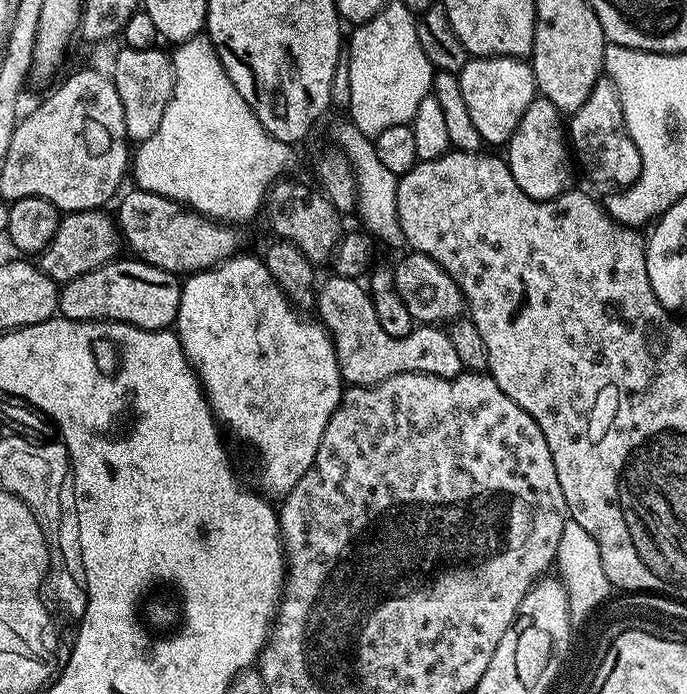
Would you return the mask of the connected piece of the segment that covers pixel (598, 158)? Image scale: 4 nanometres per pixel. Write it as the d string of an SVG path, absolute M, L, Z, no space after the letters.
M600 79L594 90L590 90L590 98L582 102L577 112L571 113L570 148L578 164L580 159L585 174L596 184L609 184L615 190L623 190L639 178L642 162L624 125L620 95L611 80Z

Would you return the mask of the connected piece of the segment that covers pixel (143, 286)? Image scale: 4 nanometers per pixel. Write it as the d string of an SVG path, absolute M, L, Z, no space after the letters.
M117 258L67 281L60 288L59 315L66 320L103 320L153 330L175 325L182 287L177 273L156 268L139 258L131 259Z

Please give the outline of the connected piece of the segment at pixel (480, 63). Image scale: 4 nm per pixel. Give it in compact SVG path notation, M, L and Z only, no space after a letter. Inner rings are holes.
M478 56L466 62L458 77L466 111L479 139L483 143L507 145L518 122L522 122L522 114L526 114L526 106L538 96L531 63L514 56Z

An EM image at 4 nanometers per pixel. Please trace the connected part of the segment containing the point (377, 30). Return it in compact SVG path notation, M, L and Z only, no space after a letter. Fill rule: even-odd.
M385 6L374 18L355 25L352 41L346 44L349 70L349 100L346 103L351 127L369 138L390 126L411 125L424 99L433 91L434 69L418 42L417 13L408 8Z

